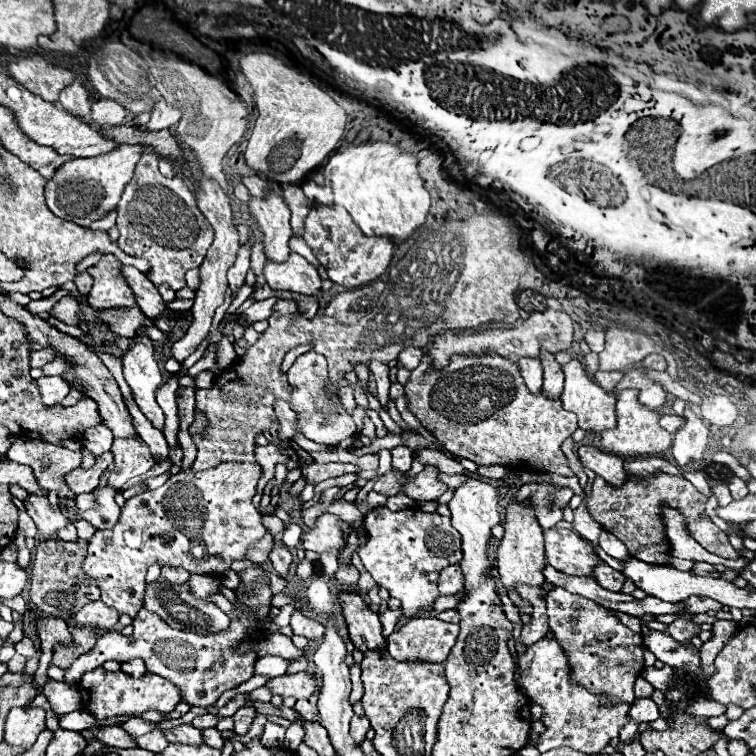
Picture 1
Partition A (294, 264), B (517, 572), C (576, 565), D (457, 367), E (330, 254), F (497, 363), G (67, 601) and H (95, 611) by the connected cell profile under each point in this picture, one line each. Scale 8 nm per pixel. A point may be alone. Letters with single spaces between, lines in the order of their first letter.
A
B
C
D F
E
G
H

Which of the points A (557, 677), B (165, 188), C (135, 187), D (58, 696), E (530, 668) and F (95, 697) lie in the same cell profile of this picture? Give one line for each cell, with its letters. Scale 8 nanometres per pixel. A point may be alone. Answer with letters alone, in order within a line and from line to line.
A E
B C
D
F

